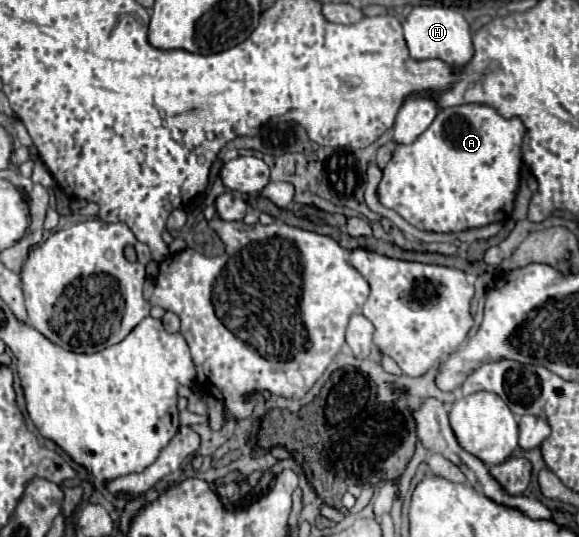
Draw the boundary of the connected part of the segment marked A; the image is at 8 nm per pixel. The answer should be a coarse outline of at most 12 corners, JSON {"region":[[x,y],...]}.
{"region":[[440,109],[398,145],[380,203],[416,229],[504,221],[526,127]]}

